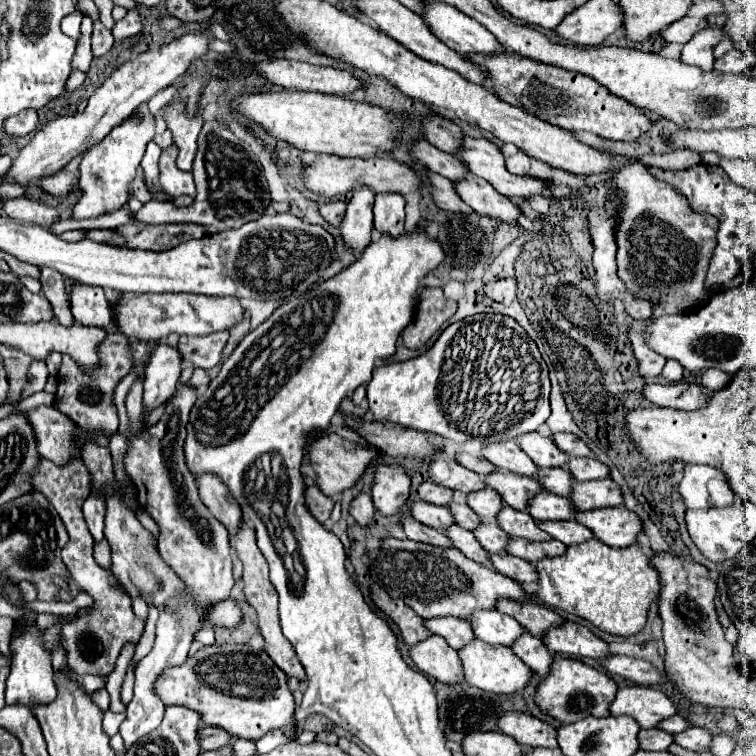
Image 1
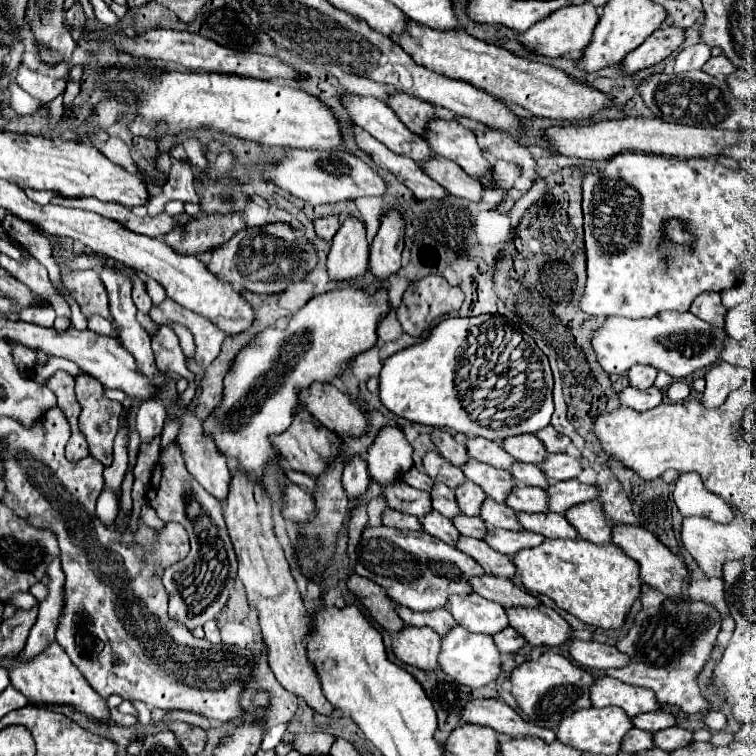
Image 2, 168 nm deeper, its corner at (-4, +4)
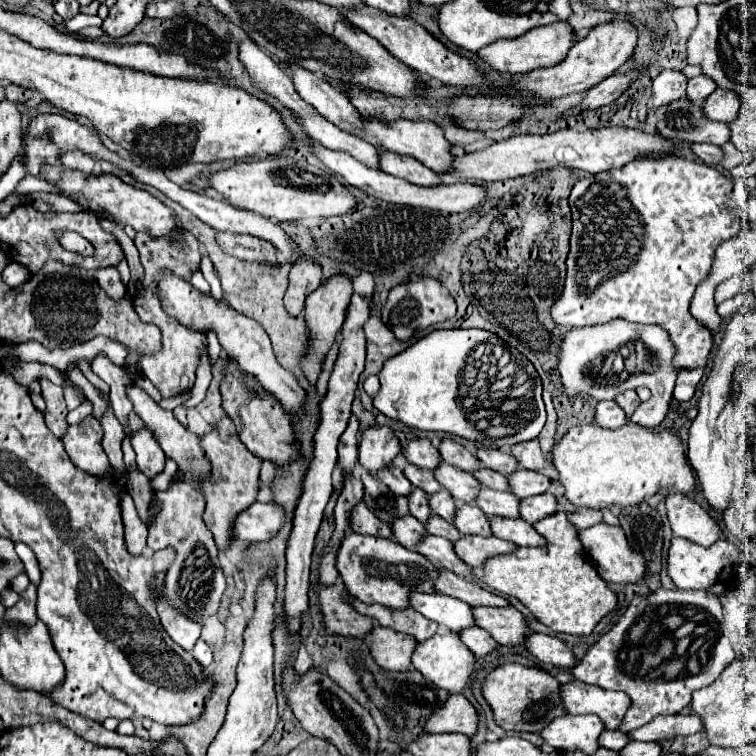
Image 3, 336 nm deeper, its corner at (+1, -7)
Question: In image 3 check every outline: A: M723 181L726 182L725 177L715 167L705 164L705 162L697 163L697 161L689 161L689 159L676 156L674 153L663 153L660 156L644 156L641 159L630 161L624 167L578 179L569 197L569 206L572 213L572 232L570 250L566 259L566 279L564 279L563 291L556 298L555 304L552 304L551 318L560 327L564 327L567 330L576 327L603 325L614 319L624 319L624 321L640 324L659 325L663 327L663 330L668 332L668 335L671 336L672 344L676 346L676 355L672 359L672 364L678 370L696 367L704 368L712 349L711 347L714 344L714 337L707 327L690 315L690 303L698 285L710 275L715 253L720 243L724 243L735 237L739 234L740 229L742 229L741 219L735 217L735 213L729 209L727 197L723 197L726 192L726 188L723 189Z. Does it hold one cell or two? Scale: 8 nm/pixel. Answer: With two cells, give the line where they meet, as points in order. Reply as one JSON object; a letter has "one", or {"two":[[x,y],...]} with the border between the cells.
{"A":"one"}

